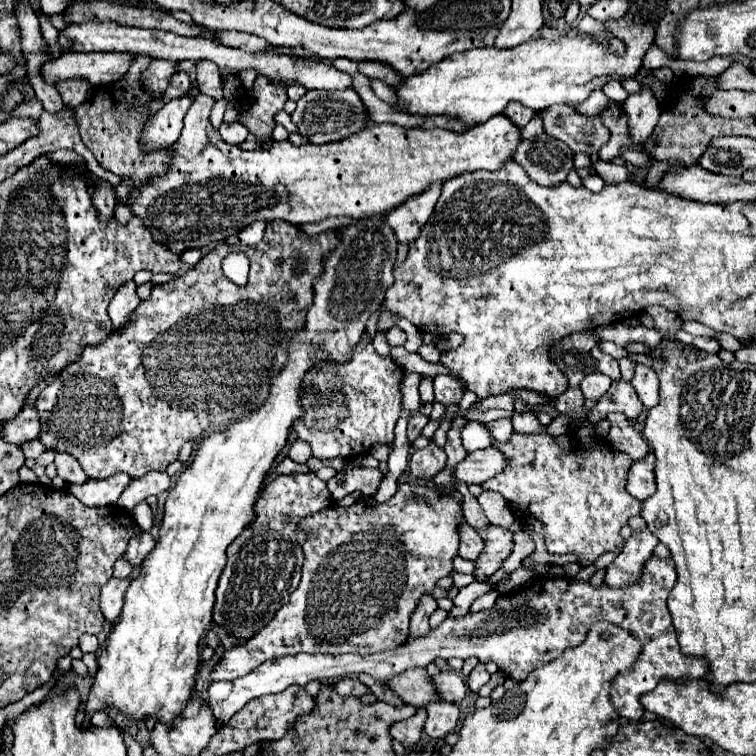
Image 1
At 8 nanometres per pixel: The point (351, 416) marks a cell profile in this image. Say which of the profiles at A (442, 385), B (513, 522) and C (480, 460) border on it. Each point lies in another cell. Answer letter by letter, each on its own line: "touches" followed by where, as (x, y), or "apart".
A: apart
B: apart
C: apart

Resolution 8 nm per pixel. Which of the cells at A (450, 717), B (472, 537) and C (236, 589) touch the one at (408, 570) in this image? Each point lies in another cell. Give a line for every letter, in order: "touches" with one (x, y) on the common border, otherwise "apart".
A: apart
B: touches (459, 537)
C: touches (288, 598)

